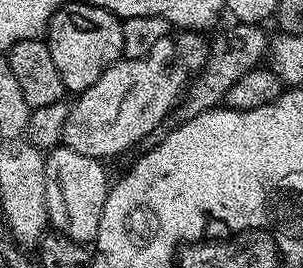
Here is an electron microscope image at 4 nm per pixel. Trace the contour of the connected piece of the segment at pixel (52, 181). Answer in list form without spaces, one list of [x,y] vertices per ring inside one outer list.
[[[65,145],[51,147],[45,152],[46,157],[46,217],[49,226],[55,232],[68,236],[72,241],[83,245],[93,244],[96,233],[100,229],[100,217],[104,209],[104,201],[112,186],[106,180],[103,160],[84,157],[84,153],[76,153],[76,149],[68,149]]]

